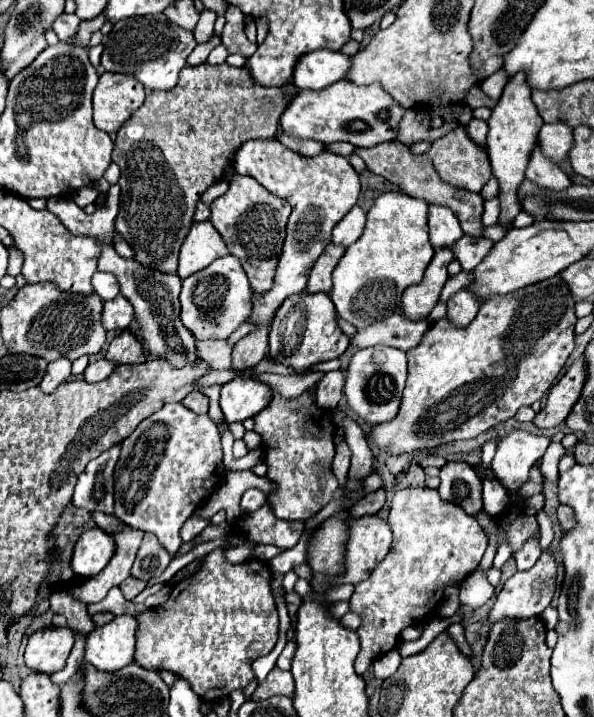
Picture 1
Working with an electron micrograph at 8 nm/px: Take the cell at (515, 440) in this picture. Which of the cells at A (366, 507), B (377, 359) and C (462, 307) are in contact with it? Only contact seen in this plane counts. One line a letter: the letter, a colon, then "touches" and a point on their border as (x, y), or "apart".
A: apart
B: apart
C: apart

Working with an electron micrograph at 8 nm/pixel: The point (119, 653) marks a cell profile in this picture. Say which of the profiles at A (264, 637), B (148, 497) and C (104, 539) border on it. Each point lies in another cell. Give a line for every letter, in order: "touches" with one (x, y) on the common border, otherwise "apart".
A: touches (135, 638)
B: apart
C: apart

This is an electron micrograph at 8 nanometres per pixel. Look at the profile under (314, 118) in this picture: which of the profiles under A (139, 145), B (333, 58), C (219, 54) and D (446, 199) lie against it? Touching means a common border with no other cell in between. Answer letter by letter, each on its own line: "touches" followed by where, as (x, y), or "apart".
A: touches (281, 114)
B: touches (321, 88)
C: apart
D: touches (376, 144)

